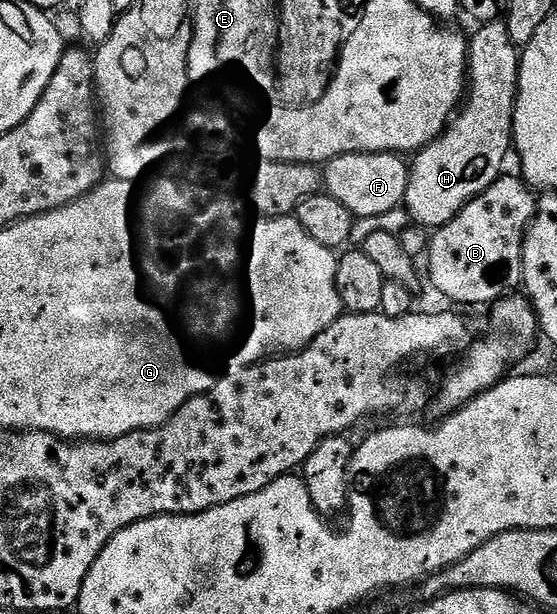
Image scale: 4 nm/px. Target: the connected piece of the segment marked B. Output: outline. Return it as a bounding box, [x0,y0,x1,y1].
[428,175,538,307]

